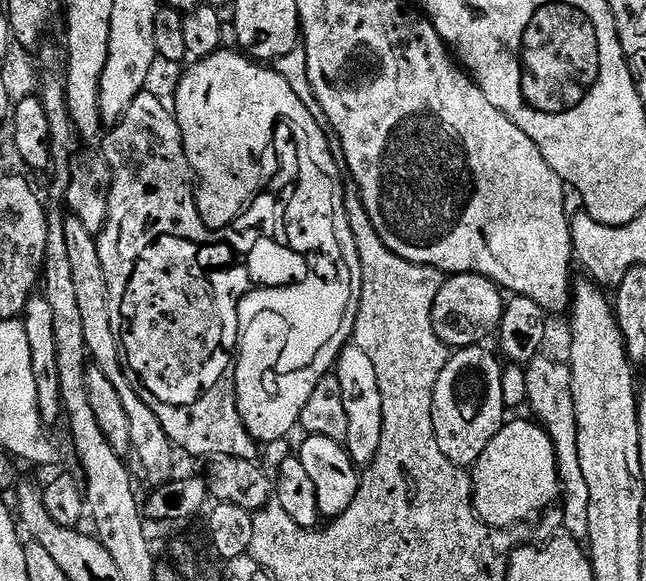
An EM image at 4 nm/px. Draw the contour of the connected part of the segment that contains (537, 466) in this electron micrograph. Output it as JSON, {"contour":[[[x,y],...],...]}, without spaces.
{"contour":[[[531,419],[511,420],[501,427],[490,446],[482,450],[470,472],[474,511],[493,530],[534,519],[555,500],[556,504],[561,495],[560,469],[556,467],[552,439]]]}

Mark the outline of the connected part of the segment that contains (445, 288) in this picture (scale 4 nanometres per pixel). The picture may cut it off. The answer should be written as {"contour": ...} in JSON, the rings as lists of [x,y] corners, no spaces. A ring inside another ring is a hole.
{"contour":[[[452,274],[441,283],[434,298],[432,325],[440,341],[448,345],[449,349],[470,348],[479,345],[479,340],[486,339],[488,332],[497,331],[505,303],[505,297],[485,276]]]}

